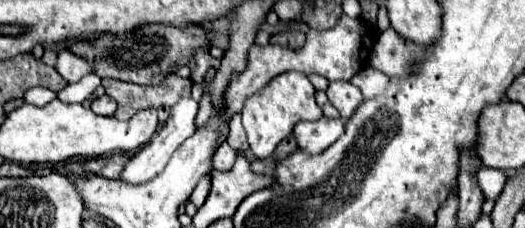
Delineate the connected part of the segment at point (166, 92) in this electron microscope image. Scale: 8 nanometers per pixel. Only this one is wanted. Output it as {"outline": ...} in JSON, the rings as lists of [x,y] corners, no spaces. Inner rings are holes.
{"outline":[[[168,75],[164,81],[152,87],[122,83],[116,79],[102,79],[102,87],[106,89],[106,95],[118,101],[118,109],[114,117],[130,119],[142,109],[162,107],[162,105],[172,107],[174,103],[178,103],[180,97],[188,97],[192,89],[192,79]]]}

